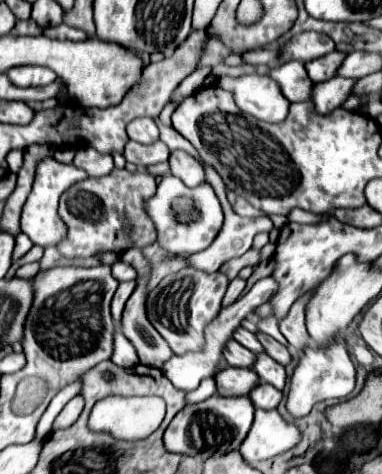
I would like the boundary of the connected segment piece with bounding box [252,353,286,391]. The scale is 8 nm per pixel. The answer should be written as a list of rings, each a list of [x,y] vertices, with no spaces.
[[[258,353],[258,359],[256,359],[252,369],[258,373],[258,377],[264,383],[270,383],[270,385],[274,385],[280,391],[286,387],[286,369],[280,363],[276,363],[270,355]]]

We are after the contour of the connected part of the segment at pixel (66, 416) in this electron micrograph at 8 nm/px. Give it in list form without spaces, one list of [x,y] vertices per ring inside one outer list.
[[[82,395],[74,397],[74,399],[62,409],[62,413],[56,417],[54,429],[66,429],[66,427],[70,427],[70,425],[80,417],[82,407],[84,407],[84,397],[82,397]]]

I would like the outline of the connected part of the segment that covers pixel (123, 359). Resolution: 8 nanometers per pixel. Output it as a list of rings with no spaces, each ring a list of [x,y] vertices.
[[[122,331],[114,333],[114,355],[112,361],[120,367],[136,367],[140,361],[136,359],[136,351],[132,349],[132,343],[124,337]]]

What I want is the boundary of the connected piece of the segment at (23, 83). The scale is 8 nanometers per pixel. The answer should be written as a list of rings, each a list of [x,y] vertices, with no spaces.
[[[26,65],[26,67],[12,67],[8,73],[10,81],[16,87],[38,87],[38,85],[50,85],[56,81],[56,73],[46,69],[46,67],[34,67],[34,65]]]

